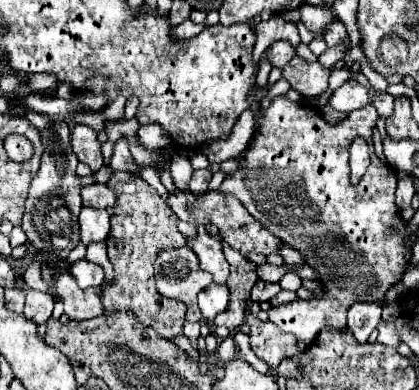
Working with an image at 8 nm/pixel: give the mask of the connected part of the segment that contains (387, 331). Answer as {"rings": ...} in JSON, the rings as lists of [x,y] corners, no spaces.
{"rings":[[[380,320],[380,324],[378,324],[378,342],[384,344],[384,346],[392,346],[392,348],[398,346],[400,336],[398,336],[398,332],[394,328],[394,322]]]}

